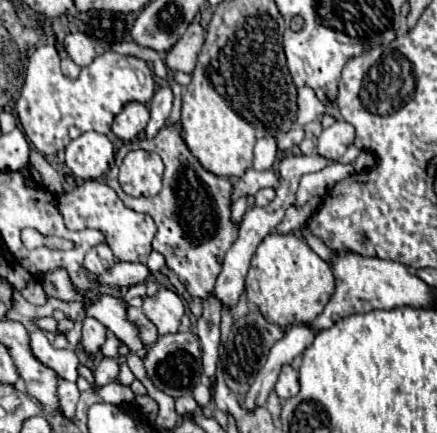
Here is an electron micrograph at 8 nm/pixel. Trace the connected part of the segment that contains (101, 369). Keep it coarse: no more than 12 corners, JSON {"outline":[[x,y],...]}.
{"outline":[[103,358],[95,368],[95,384],[103,386],[117,378],[117,358]]}

